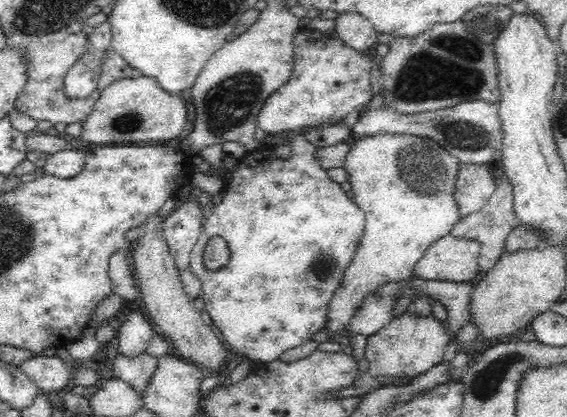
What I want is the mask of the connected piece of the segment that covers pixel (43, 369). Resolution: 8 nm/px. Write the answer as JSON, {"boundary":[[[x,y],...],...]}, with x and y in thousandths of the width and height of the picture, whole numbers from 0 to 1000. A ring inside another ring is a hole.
{"boundary":[[[60,851],[32,878],[81,947],[123,918],[123,875],[102,854]]]}

